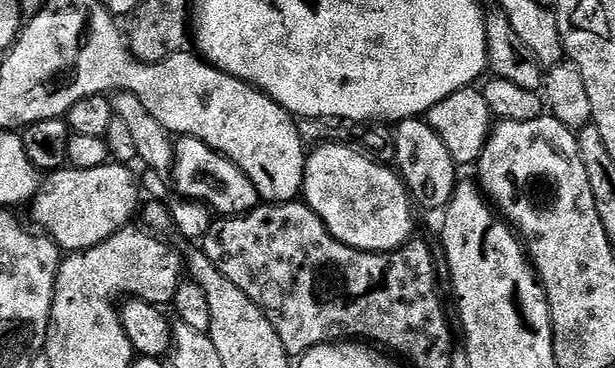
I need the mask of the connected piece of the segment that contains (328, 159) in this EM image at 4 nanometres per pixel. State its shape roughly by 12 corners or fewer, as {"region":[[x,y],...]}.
{"region":[[350,143],[307,152],[301,196],[337,242],[414,234],[403,177]]}

